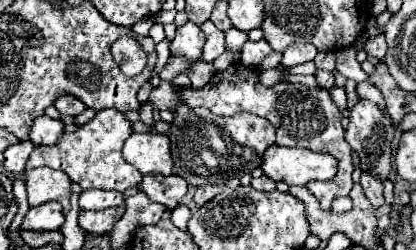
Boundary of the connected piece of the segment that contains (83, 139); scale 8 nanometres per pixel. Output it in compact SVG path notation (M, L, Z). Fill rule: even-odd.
M106 109L96 113L96 117L88 125L76 129L74 133L62 135L56 145L36 147L28 159L26 169L48 166L66 171L66 175L82 189L116 189L122 193L128 187L140 185L140 173L136 173L136 169L132 169L122 159L122 145L130 135L132 121L128 121L122 111Z

